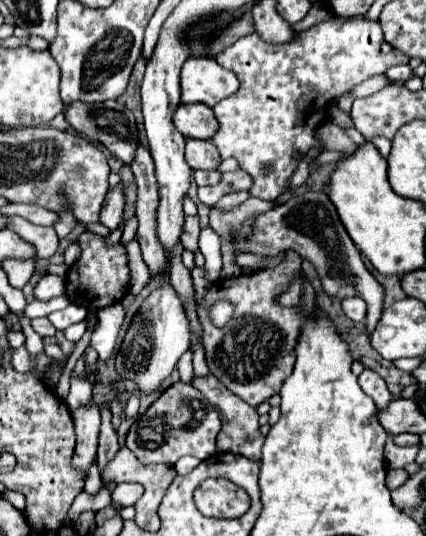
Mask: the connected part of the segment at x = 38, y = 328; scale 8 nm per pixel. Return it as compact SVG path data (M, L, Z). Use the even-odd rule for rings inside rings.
M46 317L31 320L31 326L42 338L52 337L56 333L56 328Z

